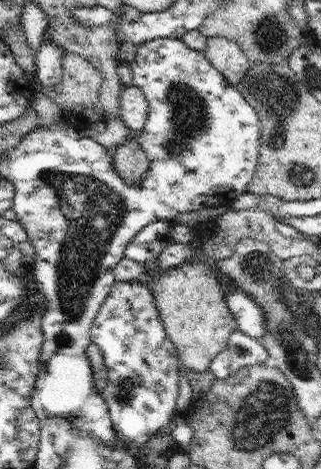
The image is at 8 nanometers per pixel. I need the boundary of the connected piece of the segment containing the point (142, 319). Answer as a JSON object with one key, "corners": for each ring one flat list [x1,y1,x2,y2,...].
{"corners":[[115,281,111,293,99,309,90,338,101,350,107,367,108,382,98,391,105,400,117,436,134,451,138,451,151,437,167,426,174,416,176,401,179,397,178,354,173,341,164,330,163,322,153,294,149,288,141,286,137,281]]}

